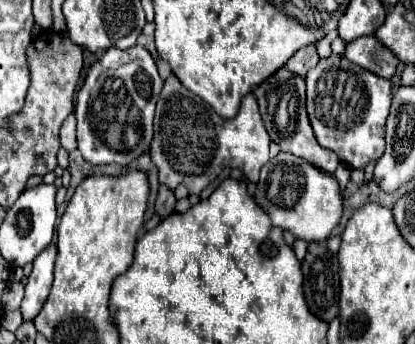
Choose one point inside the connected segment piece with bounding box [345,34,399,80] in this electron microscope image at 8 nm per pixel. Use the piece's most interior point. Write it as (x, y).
(368, 52)

